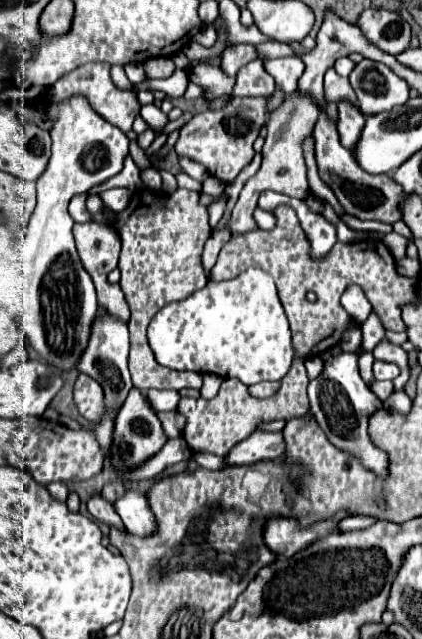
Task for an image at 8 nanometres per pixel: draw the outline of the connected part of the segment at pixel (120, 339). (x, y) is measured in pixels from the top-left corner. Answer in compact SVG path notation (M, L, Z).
M107 313L105 317L95 317L93 325L91 325L91 341L87 345L87 349L83 351L83 357L79 359L79 371L93 377L95 381L101 383L101 387L105 389L105 403L111 409L107 413L107 417L95 425L95 437L101 445L101 449L105 453L109 453L109 445L111 445L111 431L113 431L113 419L117 409L123 405L127 399L131 385L131 377L129 377L129 369L127 369L127 355L129 355L129 331L127 331L127 323L123 323L119 317Z

